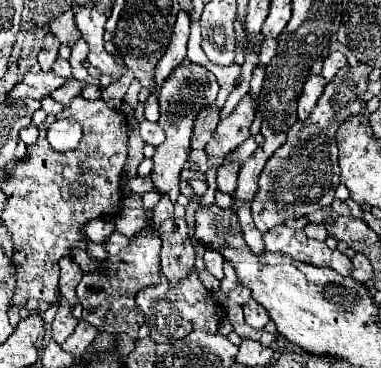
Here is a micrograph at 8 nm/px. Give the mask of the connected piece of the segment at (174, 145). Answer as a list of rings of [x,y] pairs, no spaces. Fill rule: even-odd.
[[[185,61],[183,65],[177,65],[177,69],[173,69],[173,73],[169,75],[169,81],[165,81],[165,85],[161,85],[161,89],[157,89],[157,99],[159,99],[159,125],[165,131],[167,139],[157,147],[155,155],[153,155],[153,171],[151,171],[151,179],[155,183],[155,187],[169,195],[171,201],[177,201],[179,197],[179,179],[181,179],[181,169],[185,165],[185,161],[189,159],[189,145],[191,145],[191,133],[193,133],[193,117],[197,117],[197,109],[201,109],[201,105],[213,105],[217,99],[217,91],[219,91],[219,83],[217,77],[191,61]]]

